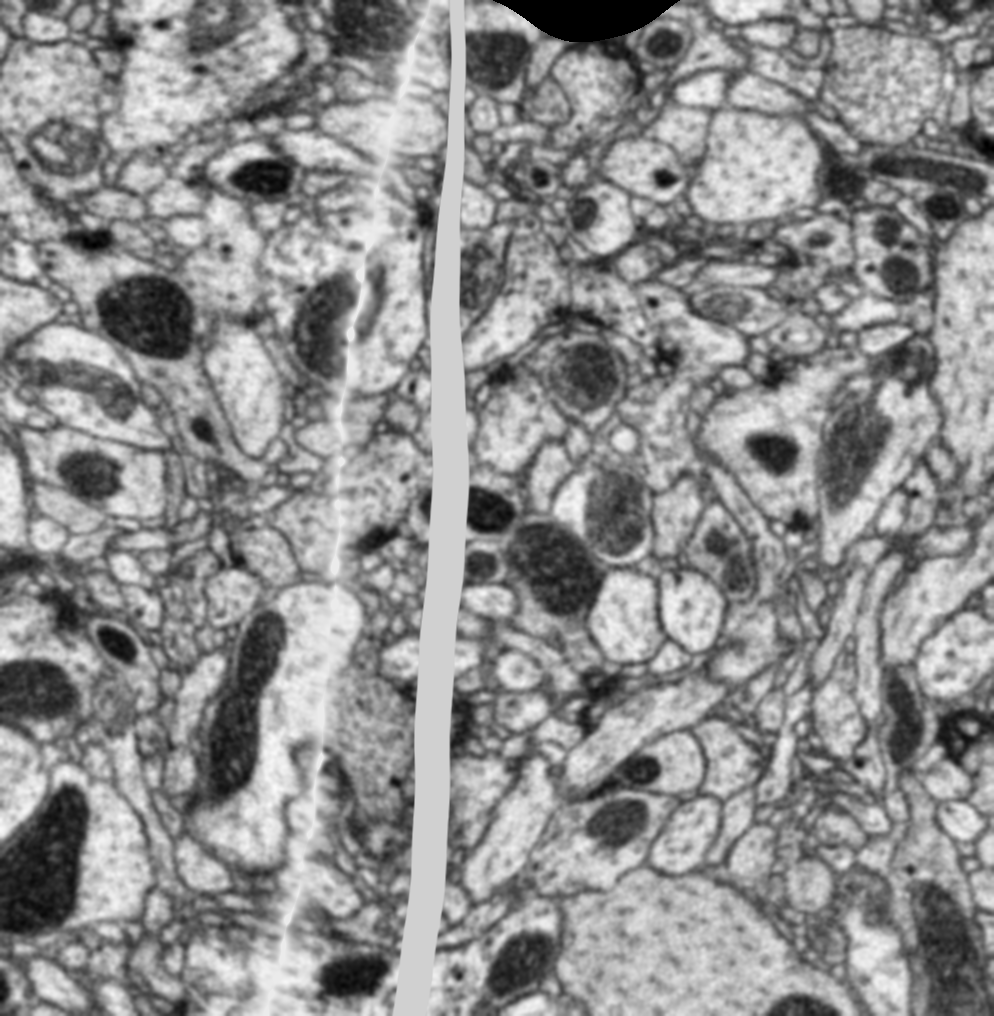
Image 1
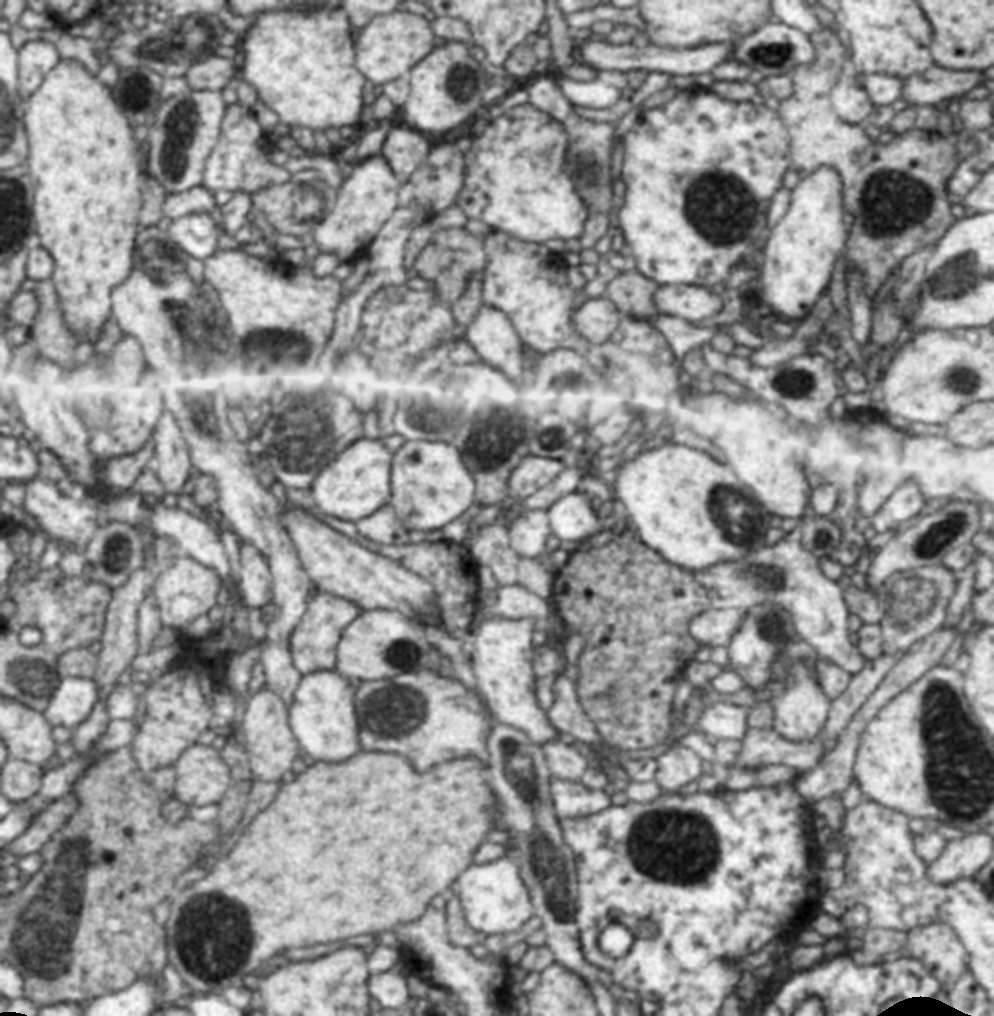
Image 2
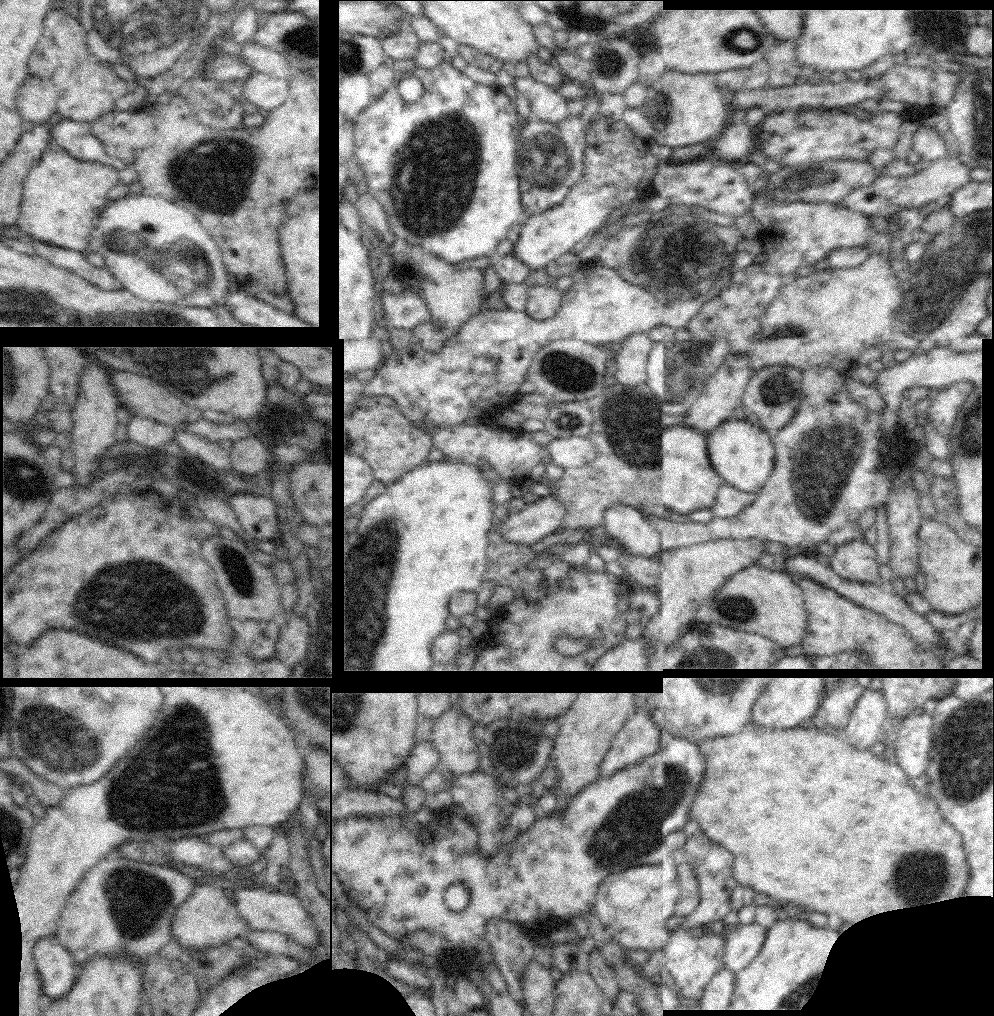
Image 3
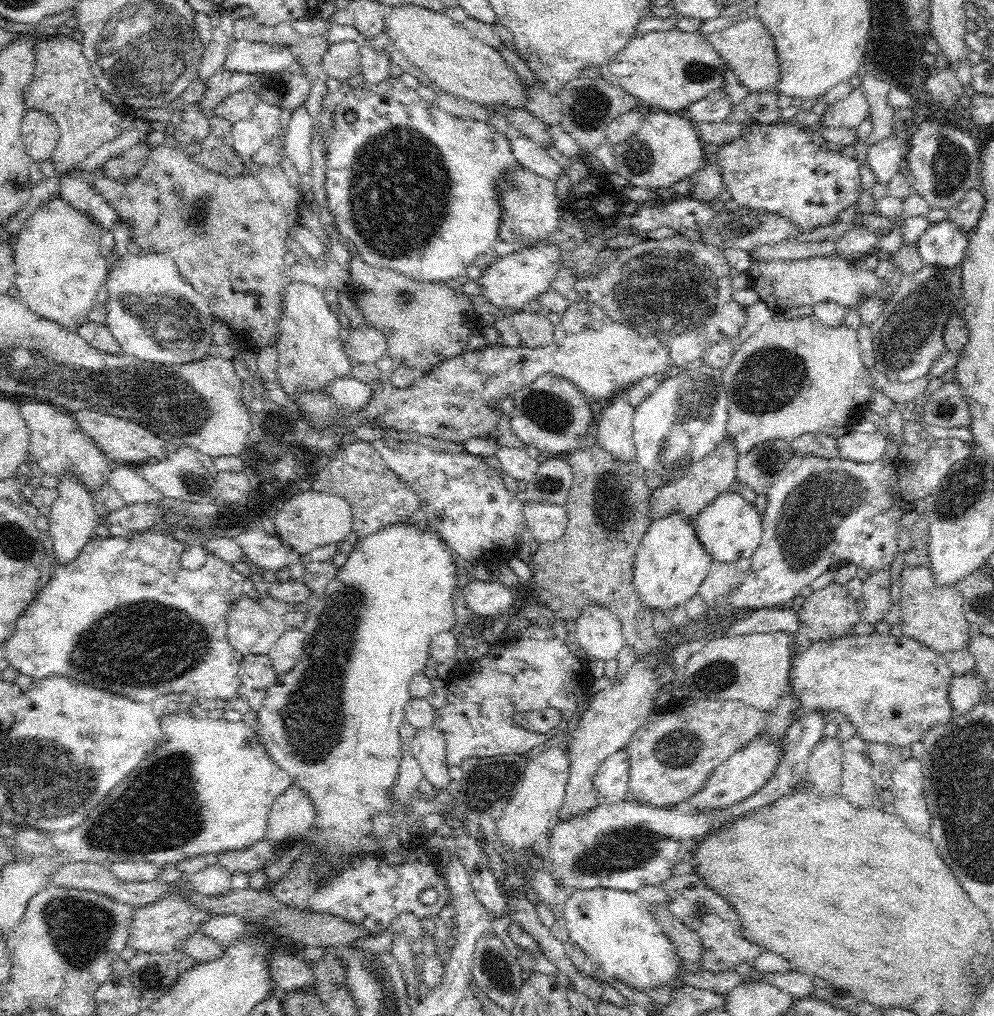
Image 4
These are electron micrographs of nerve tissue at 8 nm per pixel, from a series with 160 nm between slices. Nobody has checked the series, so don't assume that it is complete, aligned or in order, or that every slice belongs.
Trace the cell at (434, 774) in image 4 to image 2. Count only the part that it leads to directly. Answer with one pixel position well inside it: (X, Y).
(676, 767)

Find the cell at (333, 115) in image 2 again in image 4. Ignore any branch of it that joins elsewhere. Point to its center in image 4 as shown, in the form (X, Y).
(819, 13)

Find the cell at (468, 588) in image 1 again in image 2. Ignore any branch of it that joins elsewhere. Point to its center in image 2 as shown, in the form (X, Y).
(535, 471)

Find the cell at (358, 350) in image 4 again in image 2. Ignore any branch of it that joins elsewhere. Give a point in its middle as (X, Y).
(690, 302)

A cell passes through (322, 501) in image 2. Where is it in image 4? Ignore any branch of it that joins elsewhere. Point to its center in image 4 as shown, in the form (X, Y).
(732, 531)

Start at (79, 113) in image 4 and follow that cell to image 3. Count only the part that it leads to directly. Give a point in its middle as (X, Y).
(87, 87)

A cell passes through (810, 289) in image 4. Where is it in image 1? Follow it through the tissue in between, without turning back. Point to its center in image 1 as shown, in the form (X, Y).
(700, 347)

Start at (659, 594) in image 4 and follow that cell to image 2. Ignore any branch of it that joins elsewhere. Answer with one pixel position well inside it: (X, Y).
(429, 487)

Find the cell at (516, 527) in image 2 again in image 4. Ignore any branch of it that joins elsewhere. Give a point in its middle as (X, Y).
(599, 635)

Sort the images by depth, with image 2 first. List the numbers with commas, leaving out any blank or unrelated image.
2, 1, 3, 4

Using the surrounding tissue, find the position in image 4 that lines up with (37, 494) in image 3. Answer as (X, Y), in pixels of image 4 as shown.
(20, 543)

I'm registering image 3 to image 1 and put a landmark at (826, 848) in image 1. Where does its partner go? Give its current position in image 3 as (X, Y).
(939, 700)

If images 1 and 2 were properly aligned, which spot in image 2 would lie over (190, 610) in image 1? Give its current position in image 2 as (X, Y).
(824, 508)

